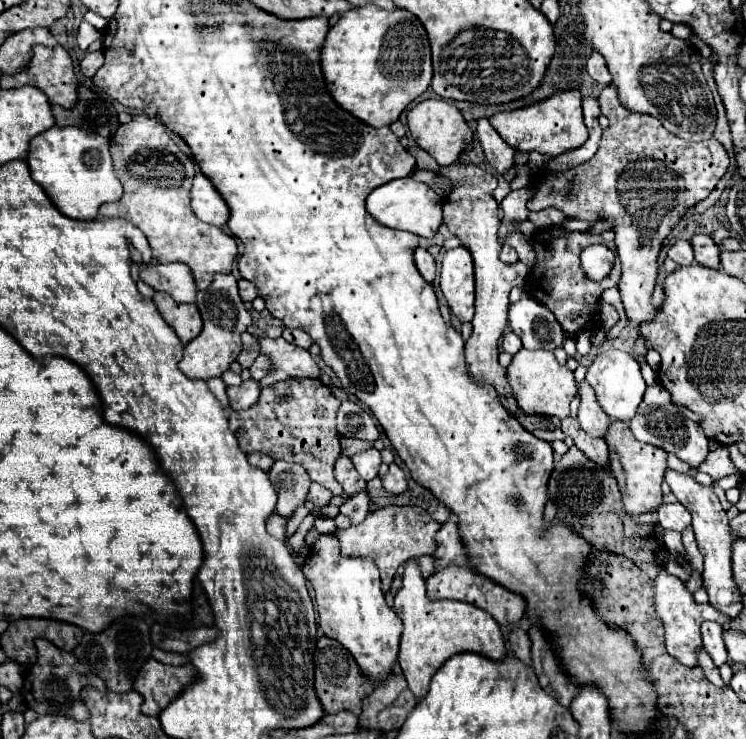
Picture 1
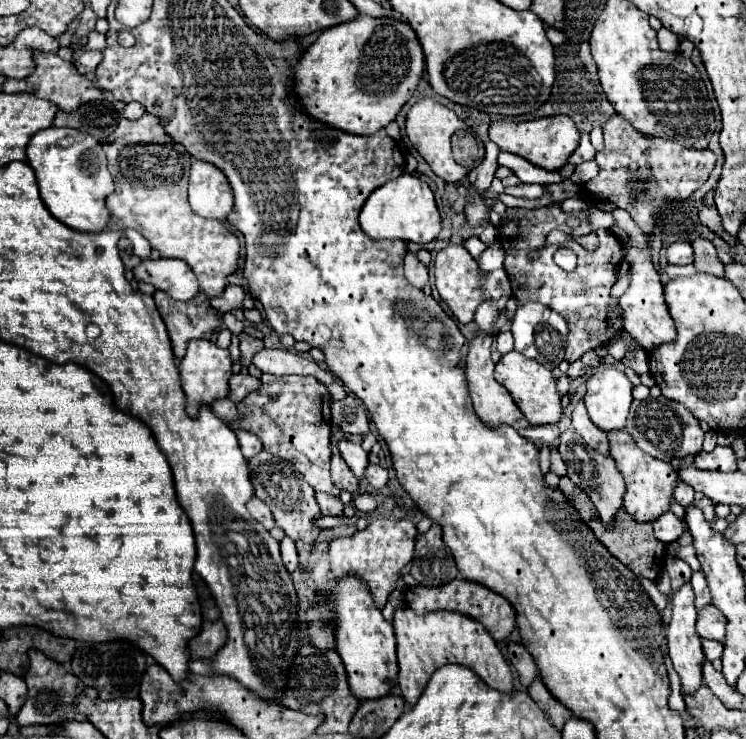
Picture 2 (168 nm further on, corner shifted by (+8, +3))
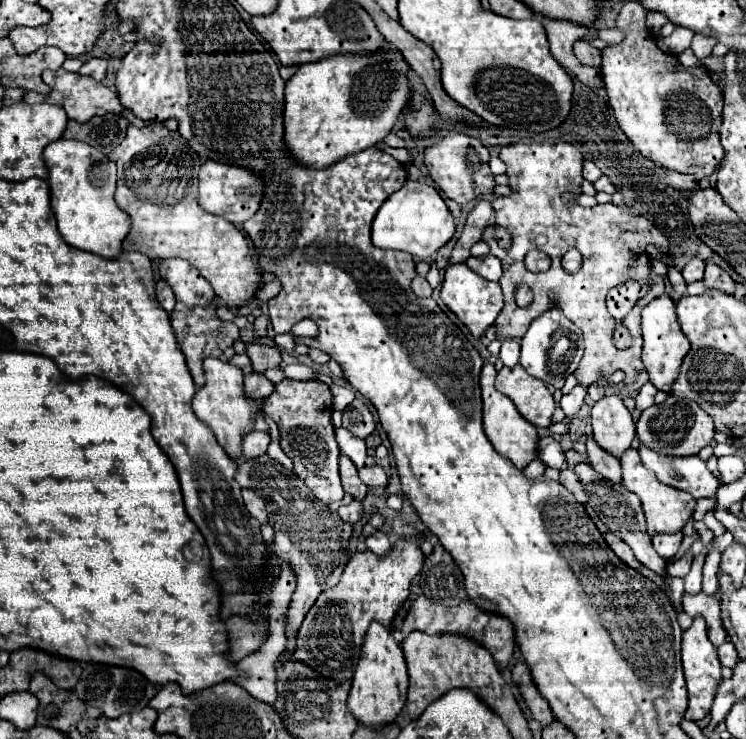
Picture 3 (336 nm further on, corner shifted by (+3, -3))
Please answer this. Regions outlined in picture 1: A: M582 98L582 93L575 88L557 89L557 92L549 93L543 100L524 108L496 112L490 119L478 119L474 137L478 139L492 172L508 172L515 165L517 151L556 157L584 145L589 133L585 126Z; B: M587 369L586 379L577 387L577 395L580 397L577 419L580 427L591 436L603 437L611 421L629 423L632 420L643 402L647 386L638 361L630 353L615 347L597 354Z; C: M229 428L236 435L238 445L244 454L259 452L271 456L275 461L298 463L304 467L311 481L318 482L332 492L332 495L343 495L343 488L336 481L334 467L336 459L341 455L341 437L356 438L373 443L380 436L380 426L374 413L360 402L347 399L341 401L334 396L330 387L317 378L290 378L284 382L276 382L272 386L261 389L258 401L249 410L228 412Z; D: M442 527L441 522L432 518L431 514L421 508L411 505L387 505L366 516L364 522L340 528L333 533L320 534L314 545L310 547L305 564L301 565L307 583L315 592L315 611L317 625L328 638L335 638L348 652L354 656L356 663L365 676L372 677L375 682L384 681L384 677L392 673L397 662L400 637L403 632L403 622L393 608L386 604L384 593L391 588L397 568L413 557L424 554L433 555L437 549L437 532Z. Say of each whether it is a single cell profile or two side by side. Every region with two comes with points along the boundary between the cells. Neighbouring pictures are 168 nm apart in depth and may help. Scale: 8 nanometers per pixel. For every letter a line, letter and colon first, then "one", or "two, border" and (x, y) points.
A: two, border (489, 119), (488, 121), (495, 131), (516, 151)
B: two, border (585, 380), (589, 383), (599, 406), (611, 420)
C: two, border (341, 401), (335, 415), (335, 427), (340, 437)
D: two, border (336, 535), (340, 550), (344, 554), (368, 556), (375, 564), (383, 593)

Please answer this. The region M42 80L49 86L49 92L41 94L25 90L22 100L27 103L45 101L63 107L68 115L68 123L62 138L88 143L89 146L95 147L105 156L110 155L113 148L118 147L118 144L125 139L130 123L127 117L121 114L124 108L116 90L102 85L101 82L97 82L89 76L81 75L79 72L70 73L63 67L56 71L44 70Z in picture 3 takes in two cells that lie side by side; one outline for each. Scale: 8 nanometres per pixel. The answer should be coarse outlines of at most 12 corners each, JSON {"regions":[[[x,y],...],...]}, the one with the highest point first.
{"regions":[[[44,70],[47,94],[22,100],[63,107],[68,120],[124,110],[116,90],[79,72]],[[121,113],[68,120],[62,138],[88,143],[108,156],[125,139]]]}

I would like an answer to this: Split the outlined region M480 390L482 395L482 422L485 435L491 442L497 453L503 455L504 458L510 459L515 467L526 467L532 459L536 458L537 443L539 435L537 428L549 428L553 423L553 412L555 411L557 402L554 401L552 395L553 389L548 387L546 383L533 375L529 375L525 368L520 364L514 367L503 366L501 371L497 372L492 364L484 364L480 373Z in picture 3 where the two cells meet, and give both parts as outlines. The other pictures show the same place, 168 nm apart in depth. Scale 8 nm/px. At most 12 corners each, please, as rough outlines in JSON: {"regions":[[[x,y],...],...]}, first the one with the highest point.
{"regions":[[[480,373],[482,422],[497,453],[515,467],[536,458],[537,428]],[[520,364],[503,366],[494,385],[536,428],[549,428],[553,389]]]}

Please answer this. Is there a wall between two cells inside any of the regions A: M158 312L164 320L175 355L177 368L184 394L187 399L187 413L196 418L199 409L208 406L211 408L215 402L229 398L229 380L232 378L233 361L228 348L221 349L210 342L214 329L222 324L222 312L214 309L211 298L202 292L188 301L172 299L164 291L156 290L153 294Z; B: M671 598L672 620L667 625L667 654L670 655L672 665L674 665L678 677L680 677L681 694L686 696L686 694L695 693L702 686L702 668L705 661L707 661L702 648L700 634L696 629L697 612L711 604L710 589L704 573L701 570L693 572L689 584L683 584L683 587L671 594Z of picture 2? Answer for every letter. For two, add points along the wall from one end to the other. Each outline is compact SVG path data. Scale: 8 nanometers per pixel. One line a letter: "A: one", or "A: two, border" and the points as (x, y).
A: two, border (208, 340), (194, 338), (187, 345), (184, 355), (176, 360)
B: two, border (690, 583), (691, 591), (694, 595), (694, 606), (697, 611)

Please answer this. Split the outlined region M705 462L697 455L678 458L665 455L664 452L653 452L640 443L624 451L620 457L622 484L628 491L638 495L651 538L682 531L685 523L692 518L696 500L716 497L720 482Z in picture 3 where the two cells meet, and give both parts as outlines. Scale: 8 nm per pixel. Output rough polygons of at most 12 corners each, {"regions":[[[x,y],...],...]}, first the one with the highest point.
{"regions":[[[636,447],[661,483],[695,500],[716,497],[719,479],[697,455]],[[635,445],[620,457],[623,486],[638,495],[648,535],[682,531],[696,506],[661,483]]]}

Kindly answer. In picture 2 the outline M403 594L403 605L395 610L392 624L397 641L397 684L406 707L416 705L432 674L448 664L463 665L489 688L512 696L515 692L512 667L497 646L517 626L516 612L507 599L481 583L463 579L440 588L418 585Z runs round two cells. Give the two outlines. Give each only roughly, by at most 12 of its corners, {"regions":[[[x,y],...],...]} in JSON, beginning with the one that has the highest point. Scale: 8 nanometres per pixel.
{"regions":[[[457,579],[403,594],[417,615],[460,613],[482,624],[495,642],[517,626],[502,595]],[[449,611],[393,619],[397,684],[416,705],[432,674],[471,669],[505,696],[508,659],[478,621]]]}

